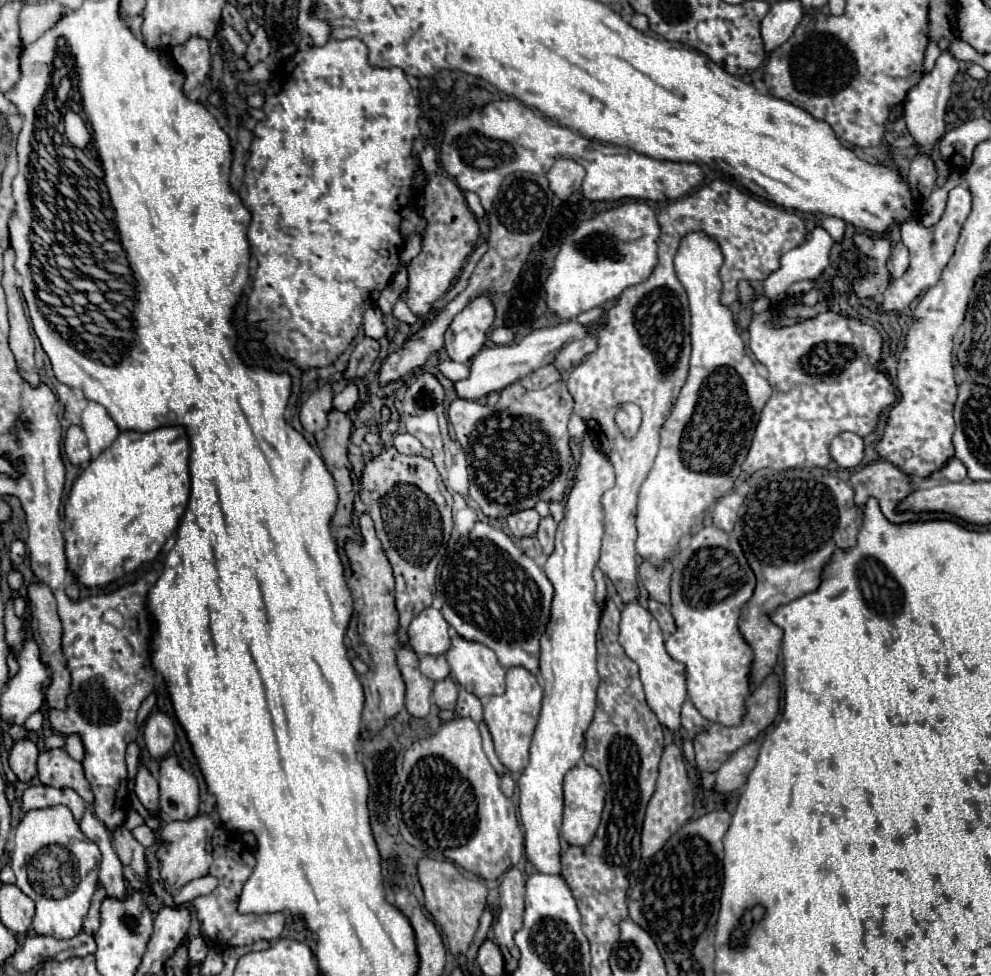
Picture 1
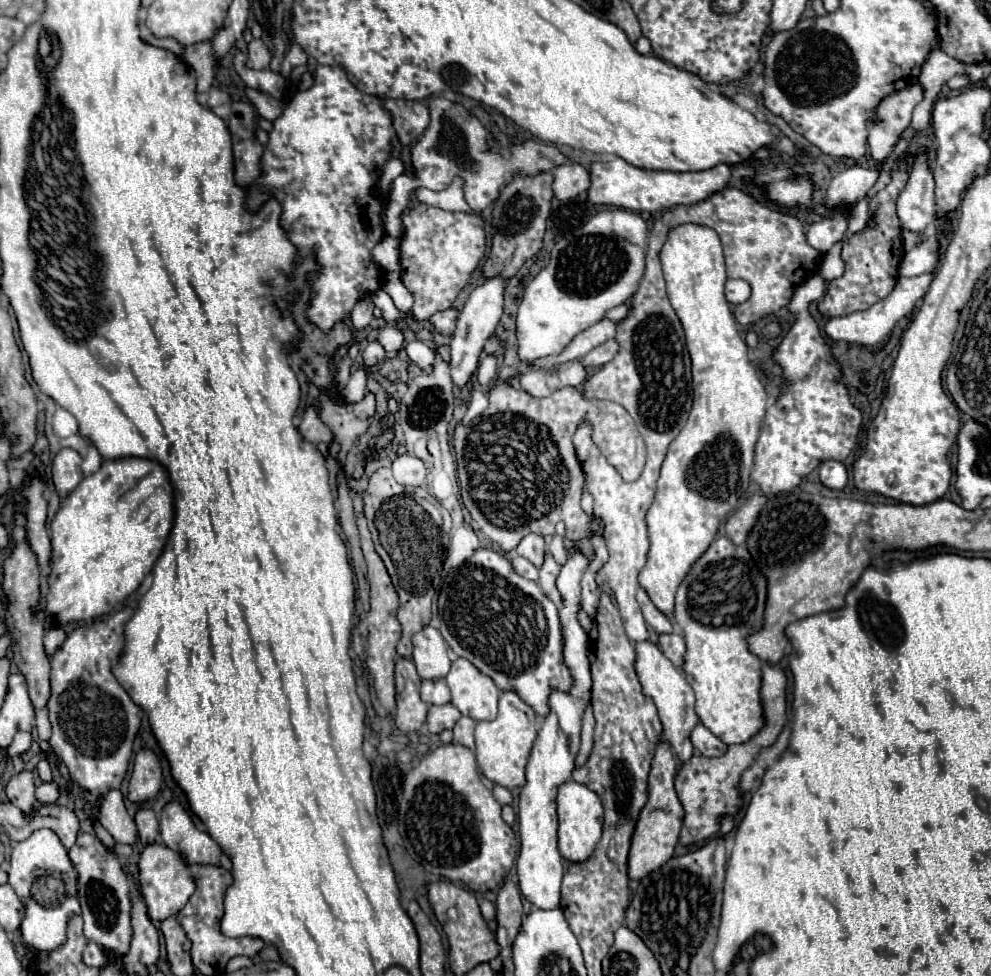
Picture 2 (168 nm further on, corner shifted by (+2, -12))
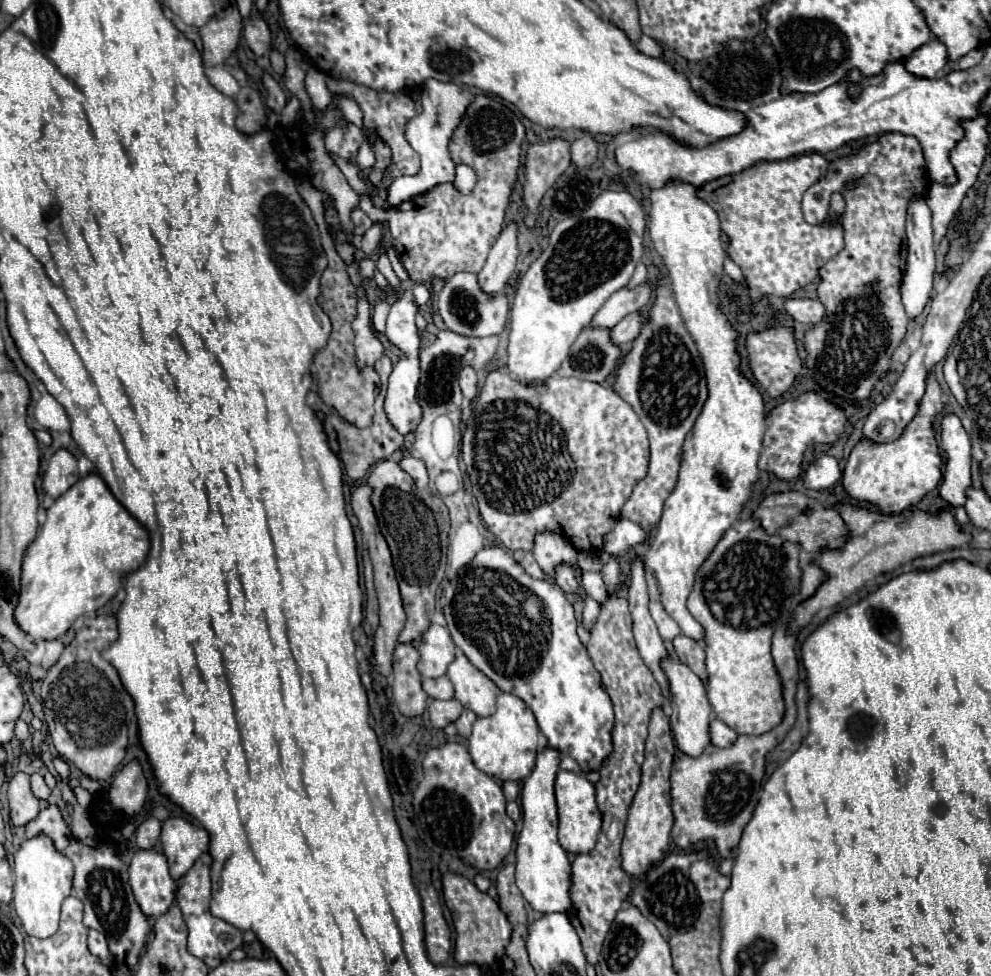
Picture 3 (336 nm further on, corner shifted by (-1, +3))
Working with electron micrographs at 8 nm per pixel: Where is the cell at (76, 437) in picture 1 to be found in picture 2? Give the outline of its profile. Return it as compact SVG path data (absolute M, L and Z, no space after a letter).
M63 448L53 460L53 482L61 498L65 498L81 480L81 462L83 458L73 448Z

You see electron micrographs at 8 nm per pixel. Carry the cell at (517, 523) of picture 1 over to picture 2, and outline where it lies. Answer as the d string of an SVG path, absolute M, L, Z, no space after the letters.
M527 534L519 546L515 548L515 552L519 556L525 556L527 560L531 560L537 568L543 564L543 556L545 556L545 540L539 534Z

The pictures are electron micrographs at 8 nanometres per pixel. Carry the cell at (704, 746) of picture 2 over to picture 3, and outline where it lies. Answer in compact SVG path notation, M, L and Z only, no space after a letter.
M714 719L710 725L710 737L716 747L728 747L738 739L738 733L732 731L728 725L724 725L720 719Z

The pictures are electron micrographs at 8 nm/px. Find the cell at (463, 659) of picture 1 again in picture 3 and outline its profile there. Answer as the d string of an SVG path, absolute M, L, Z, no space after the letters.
M458 655L448 667L446 675L454 685L454 697L464 709L474 711L478 717L488 717L494 713L498 689L482 671L470 665L466 655Z

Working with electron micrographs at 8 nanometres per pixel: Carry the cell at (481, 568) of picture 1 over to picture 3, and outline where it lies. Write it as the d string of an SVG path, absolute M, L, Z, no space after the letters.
M484 547L472 563L444 587L442 609L448 621L450 635L458 649L504 693L520 697L534 713L540 731L546 737L546 747L570 755L582 773L598 771L612 753L614 711L610 695L606 693L600 673L580 643L576 615L566 593L554 581L532 579L502 547Z

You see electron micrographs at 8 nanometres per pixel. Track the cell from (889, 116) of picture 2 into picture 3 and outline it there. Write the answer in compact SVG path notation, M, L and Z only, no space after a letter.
M938 39L928 41L926 45L918 47L908 59L906 69L918 77L934 79L946 67L946 45Z

